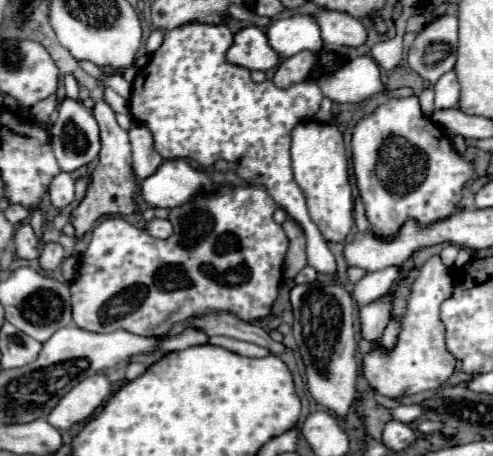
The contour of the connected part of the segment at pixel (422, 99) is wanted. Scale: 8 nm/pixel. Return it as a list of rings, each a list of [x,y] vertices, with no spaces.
[[[429,88],[423,90],[421,96],[419,96],[419,104],[421,104],[421,112],[423,112],[425,116],[431,116],[431,112],[435,110],[433,90],[429,90]]]

